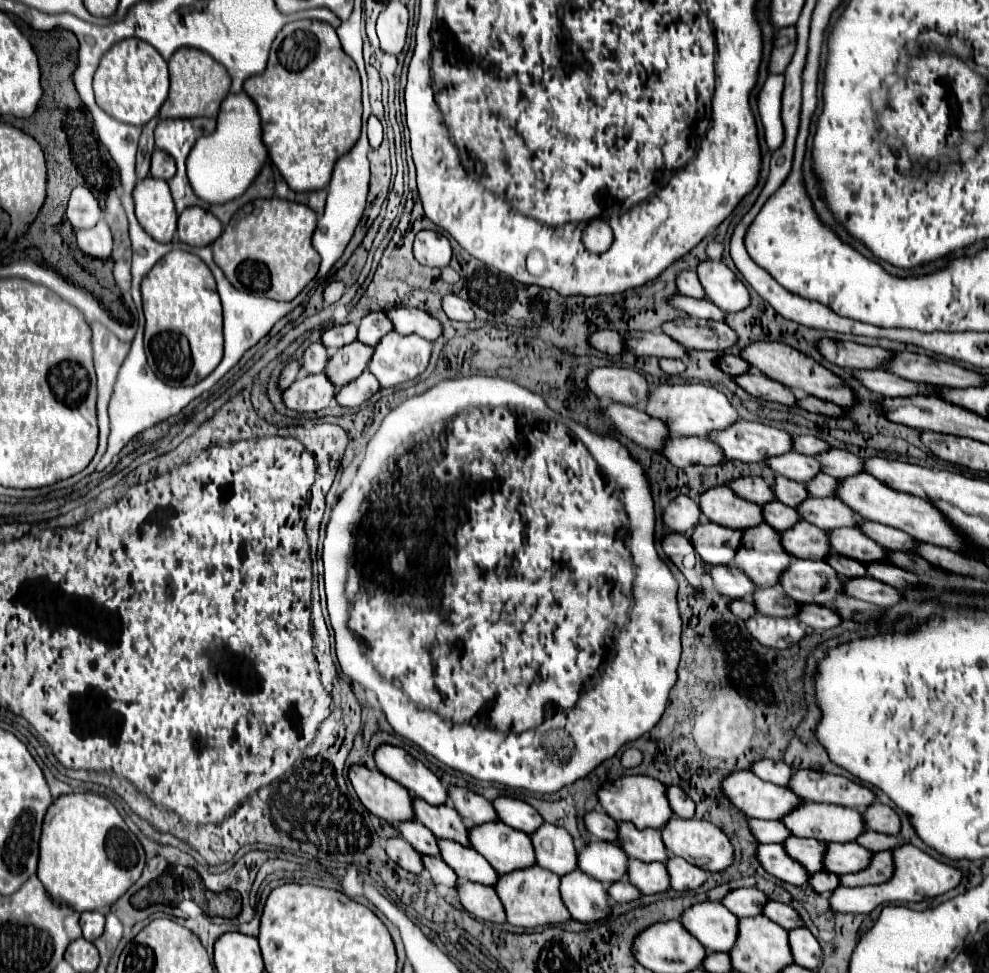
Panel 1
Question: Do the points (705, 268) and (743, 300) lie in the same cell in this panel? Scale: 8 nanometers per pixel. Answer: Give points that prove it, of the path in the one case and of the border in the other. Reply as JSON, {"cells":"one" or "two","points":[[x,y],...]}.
{"cells":"one","points":[[704,271]]}

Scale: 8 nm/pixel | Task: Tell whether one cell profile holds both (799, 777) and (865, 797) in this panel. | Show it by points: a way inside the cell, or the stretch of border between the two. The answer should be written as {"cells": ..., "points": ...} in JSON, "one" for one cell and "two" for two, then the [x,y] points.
{"cells":"one","points":[[823,798]]}

